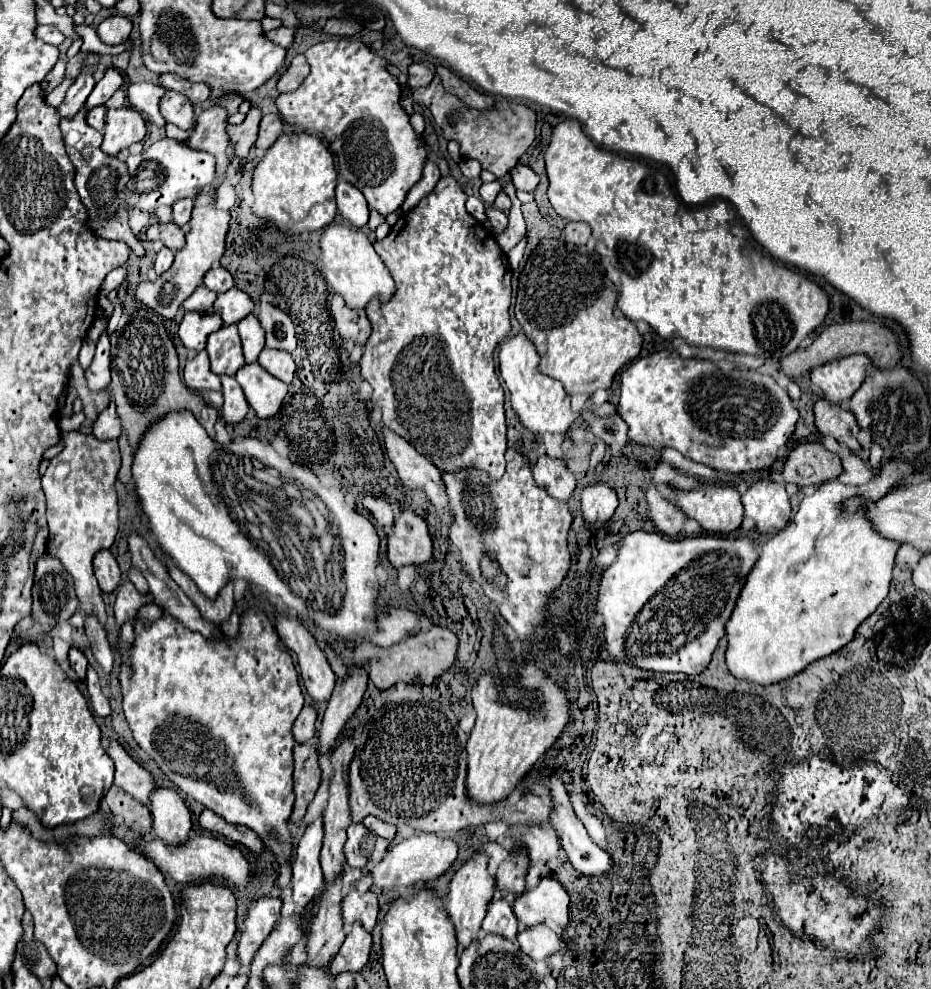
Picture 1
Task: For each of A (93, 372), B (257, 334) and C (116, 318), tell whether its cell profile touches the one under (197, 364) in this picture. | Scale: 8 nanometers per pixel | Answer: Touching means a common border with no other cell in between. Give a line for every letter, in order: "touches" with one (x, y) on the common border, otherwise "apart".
A: apart
B: apart
C: apart

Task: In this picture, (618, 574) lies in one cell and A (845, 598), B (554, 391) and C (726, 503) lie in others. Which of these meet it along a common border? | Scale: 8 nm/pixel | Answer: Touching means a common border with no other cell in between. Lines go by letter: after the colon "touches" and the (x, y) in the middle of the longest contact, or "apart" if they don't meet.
A: touches (740, 591)
B: apart
C: touches (715, 535)

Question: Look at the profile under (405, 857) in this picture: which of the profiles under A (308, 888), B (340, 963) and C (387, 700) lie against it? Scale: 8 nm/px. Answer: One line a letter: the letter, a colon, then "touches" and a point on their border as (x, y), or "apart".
A: apart
B: apart
C: touches (434, 832)

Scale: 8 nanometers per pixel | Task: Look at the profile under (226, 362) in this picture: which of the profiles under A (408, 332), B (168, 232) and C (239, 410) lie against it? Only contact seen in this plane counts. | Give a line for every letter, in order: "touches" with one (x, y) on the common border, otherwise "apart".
A: apart
B: apart
C: touches (226, 374)

